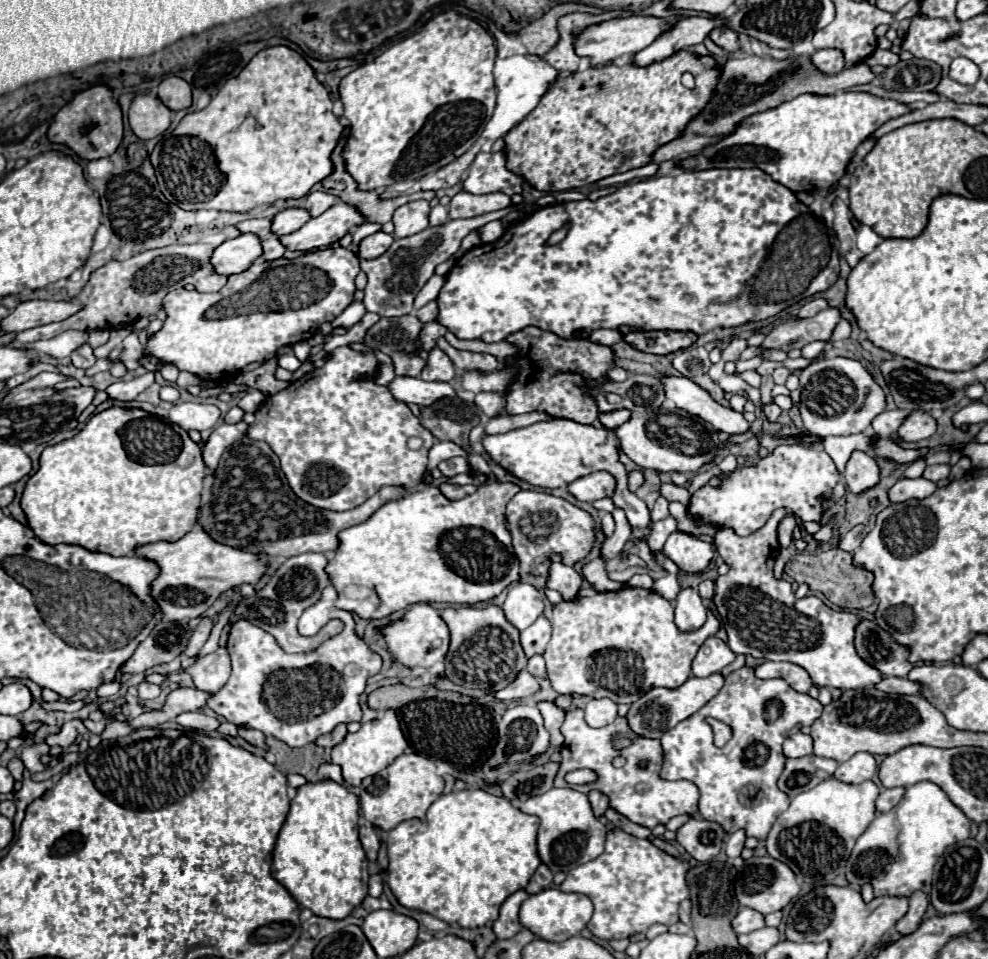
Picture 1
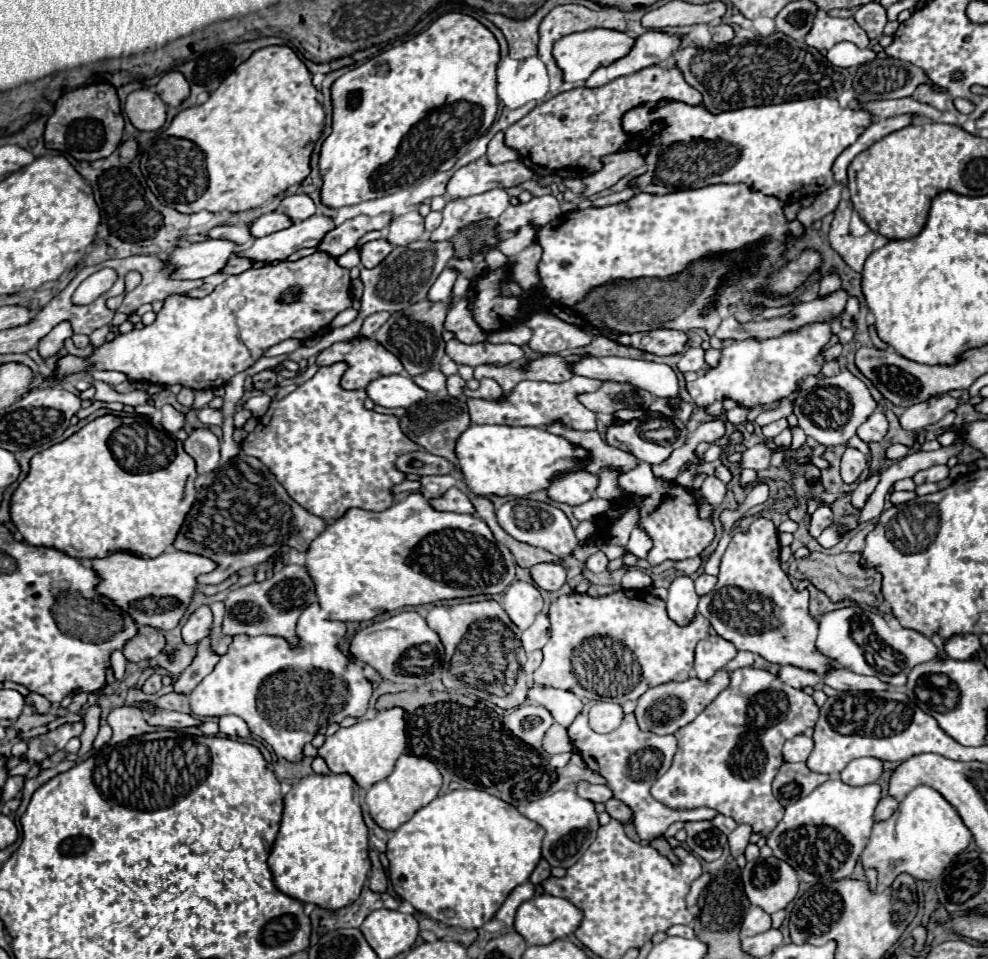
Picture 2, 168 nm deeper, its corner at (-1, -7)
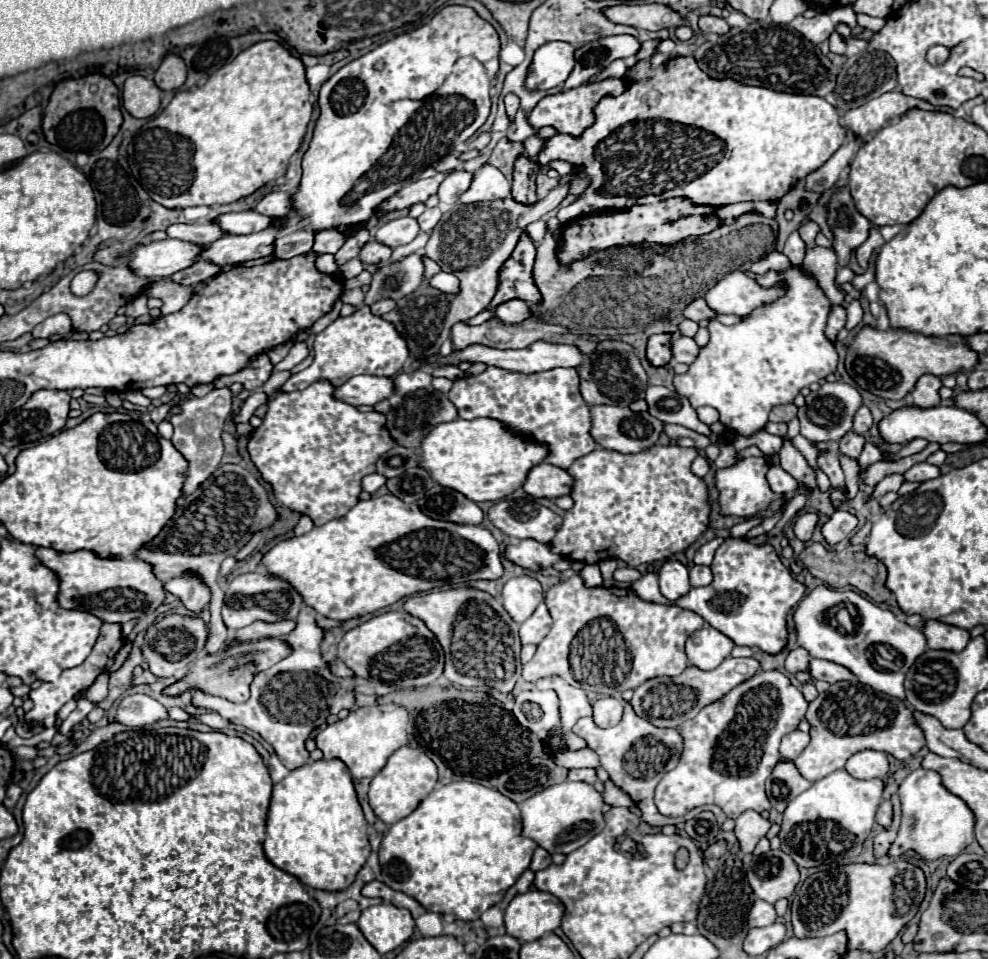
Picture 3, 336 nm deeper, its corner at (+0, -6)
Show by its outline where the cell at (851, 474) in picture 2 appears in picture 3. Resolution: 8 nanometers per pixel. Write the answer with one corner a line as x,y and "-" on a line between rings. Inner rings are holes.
846,432
846,434
840,438
838,446
840,446
840,452
842,452
842,454
846,454
846,456
850,456
850,458
858,458
860,452
862,452
862,448
864,448
864,442
866,442
866,440
864,440
862,434

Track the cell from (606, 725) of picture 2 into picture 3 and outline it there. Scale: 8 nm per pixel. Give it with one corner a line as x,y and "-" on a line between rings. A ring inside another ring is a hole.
604,696
594,702
594,722
602,728
616,726
622,718
622,710
624,710
624,706
618,698

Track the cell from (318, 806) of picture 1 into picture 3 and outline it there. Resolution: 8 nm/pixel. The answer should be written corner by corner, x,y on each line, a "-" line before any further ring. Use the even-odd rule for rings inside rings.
322,758
292,770
284,780
274,784
270,808
266,816
264,852
274,866
294,874
306,886
312,886
318,890
330,890
330,892
344,890
346,886
350,886
350,882
354,882
358,870
364,866
366,858
370,856
366,826
368,822
356,798
354,782
346,764
338,758
332,758
332,760

